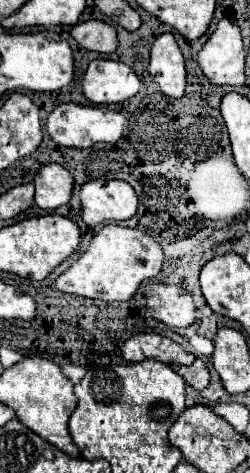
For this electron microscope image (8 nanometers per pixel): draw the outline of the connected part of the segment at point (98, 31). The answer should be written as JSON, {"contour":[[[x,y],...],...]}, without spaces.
{"contour":[[[87,20],[75,24],[71,36],[87,50],[95,50],[101,54],[113,54],[117,50],[117,32],[103,20]]]}

